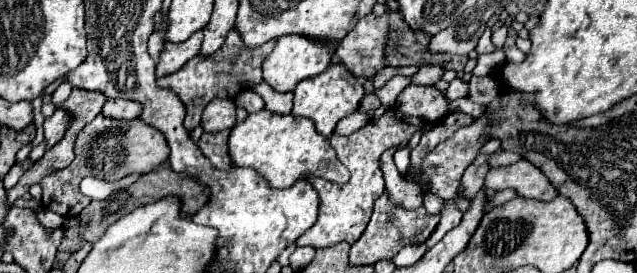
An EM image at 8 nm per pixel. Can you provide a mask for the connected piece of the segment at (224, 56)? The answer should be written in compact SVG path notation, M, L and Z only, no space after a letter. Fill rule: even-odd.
M232 29L224 41L224 45L214 53L214 55L196 55L194 59L190 59L182 69L178 69L176 73L164 75L158 79L160 87L170 87L180 101L186 105L186 119L184 125L188 131L196 129L200 125L200 115L202 109L210 103L210 99L214 97L224 97L224 99L234 99L236 95L240 95L246 89L252 89L254 85L262 83L262 61L270 55L270 51L274 49L276 39L270 39L270 43L264 43L262 47L246 47L240 39L240 35Z

